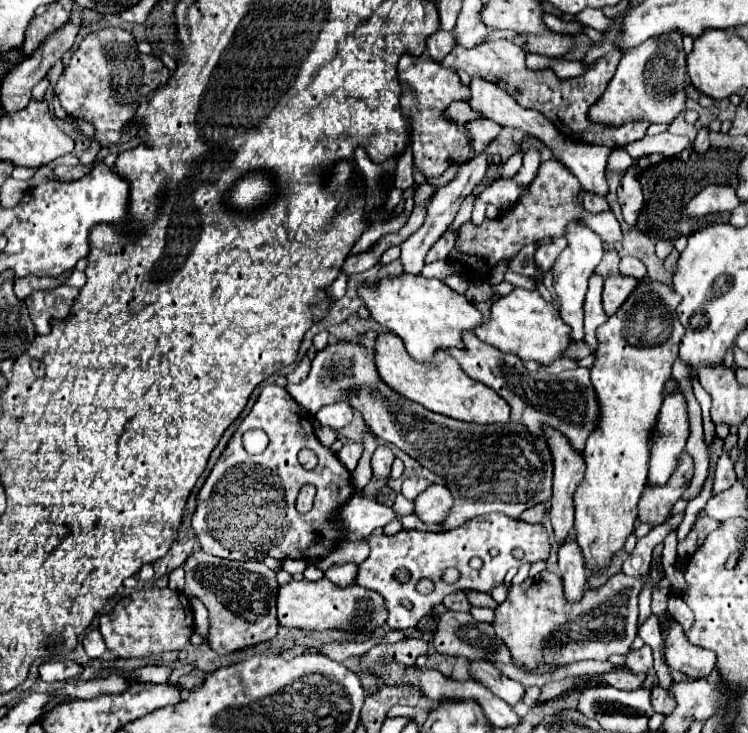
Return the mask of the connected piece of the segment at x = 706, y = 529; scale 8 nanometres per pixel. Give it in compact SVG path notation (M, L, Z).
M702 517L702 519L698 519L696 521L696 525L694 525L694 535L696 535L696 539L704 539L710 531L714 531L714 529L718 529L722 523L720 521L716 521L716 519L712 519L712 517Z

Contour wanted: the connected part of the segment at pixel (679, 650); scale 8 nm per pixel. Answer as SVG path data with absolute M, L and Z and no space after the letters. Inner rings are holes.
M674 623L666 637L666 663L674 671L682 671L692 679L708 677L716 667L716 655L708 649L692 645L678 623Z

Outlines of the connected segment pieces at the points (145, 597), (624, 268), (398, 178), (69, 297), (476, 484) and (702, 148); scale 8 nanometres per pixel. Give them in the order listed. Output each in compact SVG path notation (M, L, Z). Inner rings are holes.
M146 587L142 591L134 591L128 597L120 599L116 607L100 617L100 633L106 641L106 647L116 657L150 657L160 655L164 651L182 649L192 633L192 607L184 593L176 593L170 589Z
M624 257L624 259L620 261L620 273L640 279L640 277L646 275L646 267L644 267L644 263L642 263L640 259L636 259L636 257Z
M408 145L406 151L402 153L402 157L398 159L398 167L396 167L396 173L394 173L394 187L408 189L412 185L414 185L414 179L412 179L412 149Z
M60 285L58 289L54 289L54 291L46 297L42 309L38 309L30 299L26 299L28 305L30 305L30 313L32 313L32 321L34 321L34 325L36 325L36 331L38 331L38 329L48 329L48 331L50 331L50 325L48 325L46 321L66 317L76 297L78 297L78 289L76 289L76 287Z
M340 341L338 345L328 345L318 351L310 375L298 385L288 383L286 391L310 413L318 413L324 405L340 399L348 401L352 407L360 409L364 421L380 441L396 445L422 467L442 477L454 497L454 507L444 521L446 529L456 529L476 515L496 511L518 519L522 511L546 503L552 497L552 453L544 435L536 437L518 423L476 425L432 413L422 405L400 397L382 383L374 367L372 349L366 349L360 343ZM352 385L358 385L360 393L346 397Z
M700 129L698 137L694 139L694 153L704 155L710 149L710 139L708 139L708 129Z

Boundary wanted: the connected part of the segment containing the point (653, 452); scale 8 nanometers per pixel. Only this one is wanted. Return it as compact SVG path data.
M678 387L670 397L664 399L656 433L650 447L650 473L648 483L662 485L676 469L678 455L684 451L688 439L688 415L686 399Z

